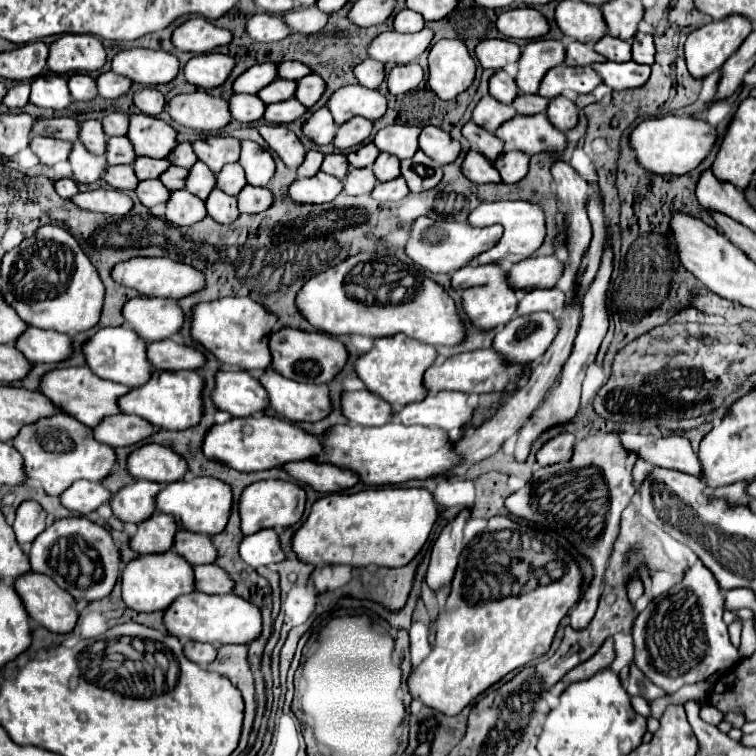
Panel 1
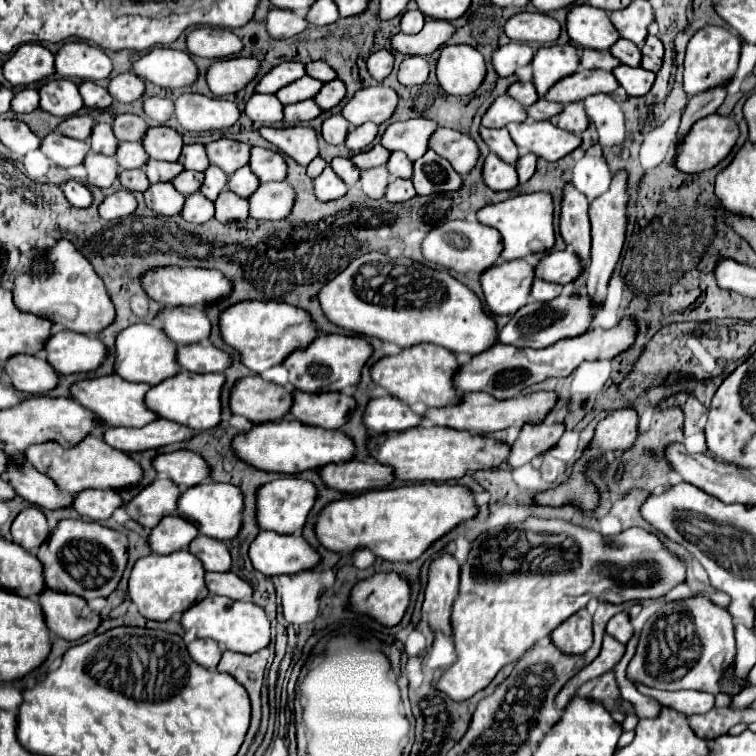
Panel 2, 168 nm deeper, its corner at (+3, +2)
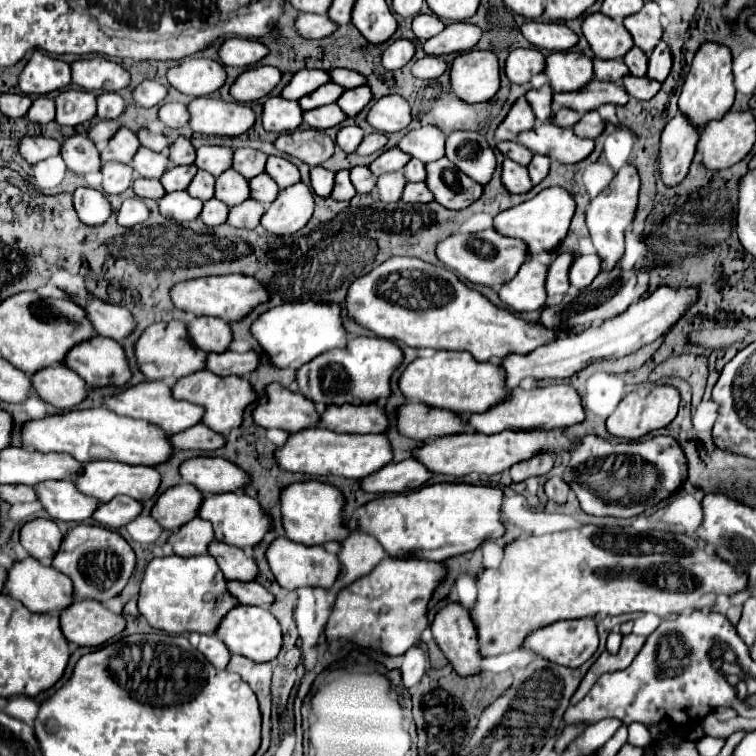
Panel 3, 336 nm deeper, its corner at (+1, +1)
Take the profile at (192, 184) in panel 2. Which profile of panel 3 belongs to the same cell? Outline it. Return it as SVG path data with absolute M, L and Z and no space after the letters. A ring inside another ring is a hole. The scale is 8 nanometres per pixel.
M197 171L197 175L193 177L193 181L189 183L187 193L191 197L197 197L201 201L207 201L209 197L213 197L213 185L215 185L215 177L207 171Z

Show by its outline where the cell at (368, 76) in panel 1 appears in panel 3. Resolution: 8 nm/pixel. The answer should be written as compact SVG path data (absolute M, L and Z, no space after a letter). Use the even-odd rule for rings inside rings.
M397 39L383 51L381 65L387 71L397 71L411 61L413 53L415 53L415 45L409 39Z

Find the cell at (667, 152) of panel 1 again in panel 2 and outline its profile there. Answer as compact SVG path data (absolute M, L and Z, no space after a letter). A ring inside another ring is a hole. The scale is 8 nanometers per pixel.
M711 114L693 124L687 140L677 146L677 168L693 174L715 168L729 156L739 140L739 126L733 118Z

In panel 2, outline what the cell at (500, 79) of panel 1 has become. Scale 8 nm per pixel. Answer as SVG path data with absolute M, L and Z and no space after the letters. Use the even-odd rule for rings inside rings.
M515 82L509 88L509 96L515 96L515 100L519 100L525 108L529 108L531 104L535 104L535 100L539 100L539 94L533 86L533 82Z

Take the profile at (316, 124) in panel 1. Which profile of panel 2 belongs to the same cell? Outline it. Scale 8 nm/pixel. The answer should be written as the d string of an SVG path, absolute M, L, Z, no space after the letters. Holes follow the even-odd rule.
M331 116L323 122L323 138L329 142L329 144L335 144L335 146L341 146L345 144L345 138L351 130L351 124L343 118L343 116Z

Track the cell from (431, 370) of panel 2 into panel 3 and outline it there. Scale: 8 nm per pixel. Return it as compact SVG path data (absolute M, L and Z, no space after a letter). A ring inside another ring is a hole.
M437 351L433 357L417 357L405 367L397 385L405 401L419 401L459 415L483 413L509 395L509 391L505 389L505 373L501 371L501 367L493 363L479 363L471 353L465 351Z

